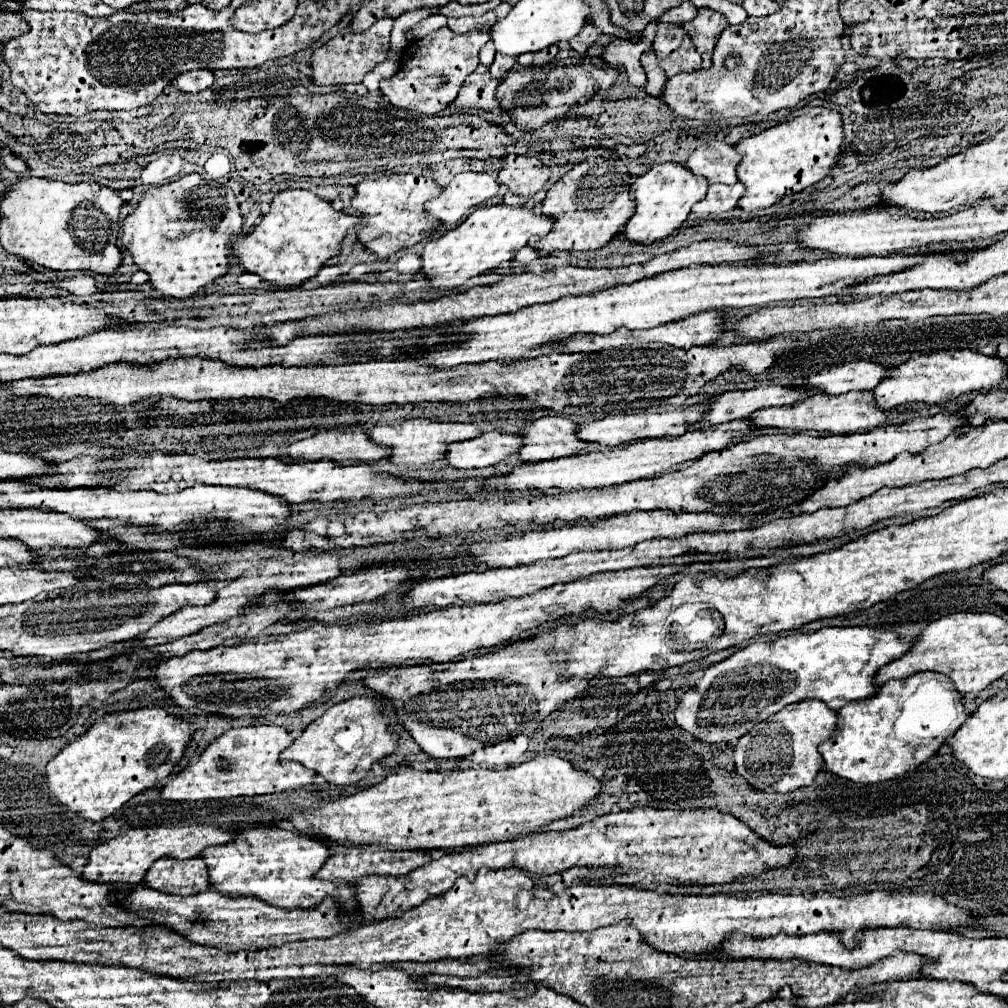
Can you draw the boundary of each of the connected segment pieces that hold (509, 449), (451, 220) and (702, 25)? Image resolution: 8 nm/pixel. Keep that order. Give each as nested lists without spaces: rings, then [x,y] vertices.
[[[485,432],[477,438],[451,444],[445,458],[455,468],[483,468],[495,466],[503,458],[517,454],[521,446],[523,446],[521,434]]]
[[[461,172],[457,174],[437,198],[425,202],[425,212],[443,224],[457,224],[487,198],[495,196],[499,184],[487,172]]]
[[[699,8],[697,16],[685,24],[685,30],[693,38],[693,44],[703,58],[703,68],[711,66],[713,48],[725,26],[727,26],[727,18],[711,8]]]

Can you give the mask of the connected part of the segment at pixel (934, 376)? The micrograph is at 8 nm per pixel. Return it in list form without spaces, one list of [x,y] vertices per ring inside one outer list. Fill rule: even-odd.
[[[955,350],[955,352],[935,352],[917,358],[909,358],[889,372],[889,376],[873,388],[875,402],[881,408],[895,408],[901,404],[927,402],[927,404],[943,404],[961,394],[973,390],[993,390],[1007,378],[1007,364],[999,356],[985,356],[975,350]]]

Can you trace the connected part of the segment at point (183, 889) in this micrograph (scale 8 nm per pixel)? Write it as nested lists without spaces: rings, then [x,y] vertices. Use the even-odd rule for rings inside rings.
[[[201,856],[189,860],[161,858],[149,868],[145,882],[149,888],[155,888],[159,892],[191,896],[211,888],[207,876],[207,866]]]

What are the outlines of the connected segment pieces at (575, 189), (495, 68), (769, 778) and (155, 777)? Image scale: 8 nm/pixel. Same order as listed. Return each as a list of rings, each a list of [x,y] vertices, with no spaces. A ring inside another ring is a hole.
[[[587,158],[575,164],[559,178],[543,200],[543,214],[553,216],[553,230],[545,238],[535,238],[531,246],[541,254],[555,250],[597,250],[603,248],[617,232],[621,232],[633,216],[633,200],[629,196],[631,174],[619,158]]]
[[[495,54],[495,62],[489,66],[489,72],[493,78],[499,80],[507,70],[513,68],[513,58],[511,56],[503,56],[503,54]]]
[[[805,700],[783,708],[777,716],[767,718],[763,724],[757,724],[751,732],[741,736],[733,752],[737,774],[763,792],[771,788],[785,794],[813,784],[817,772],[823,768],[823,758],[817,752],[817,746],[829,740],[835,724],[837,714],[819,700]]]
[[[157,706],[107,714],[105,718],[99,718],[83,736],[79,736],[75,742],[63,748],[53,760],[47,762],[49,790],[63,806],[67,806],[77,816],[91,822],[99,822],[111,816],[135,794],[147,788],[153,788],[159,780],[169,776],[175,764],[181,760],[183,750],[191,740],[191,732],[193,728],[189,722],[183,722],[173,714],[167,714],[163,708],[157,708]]]

